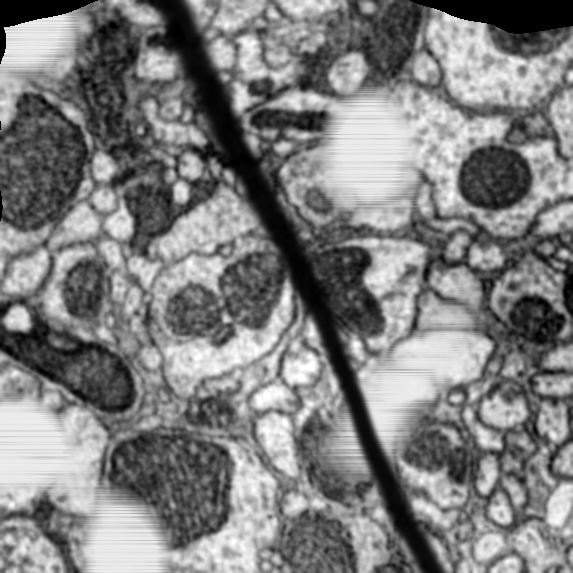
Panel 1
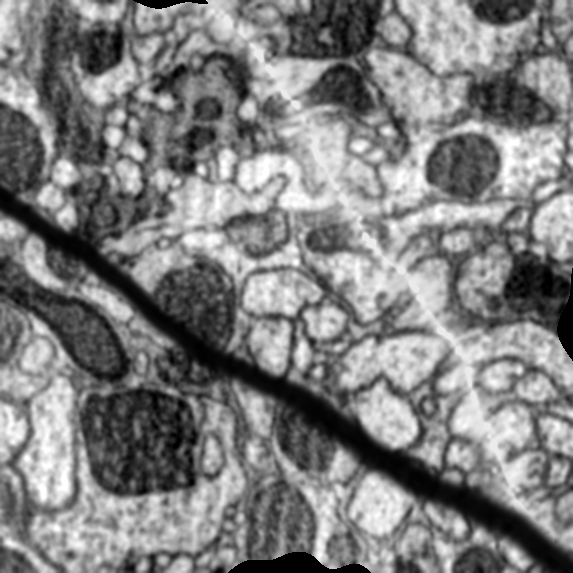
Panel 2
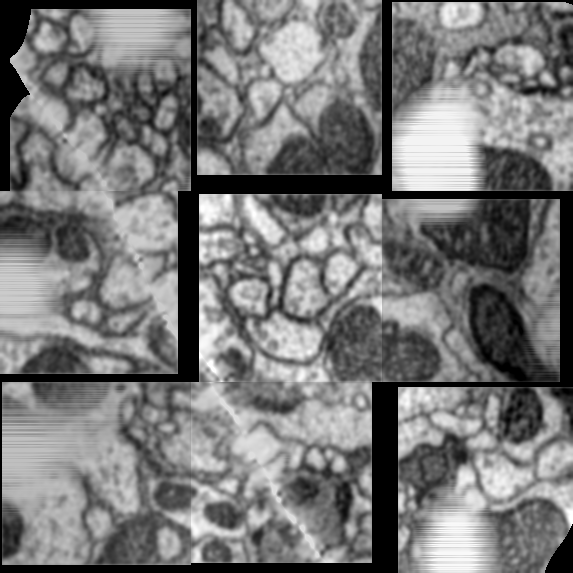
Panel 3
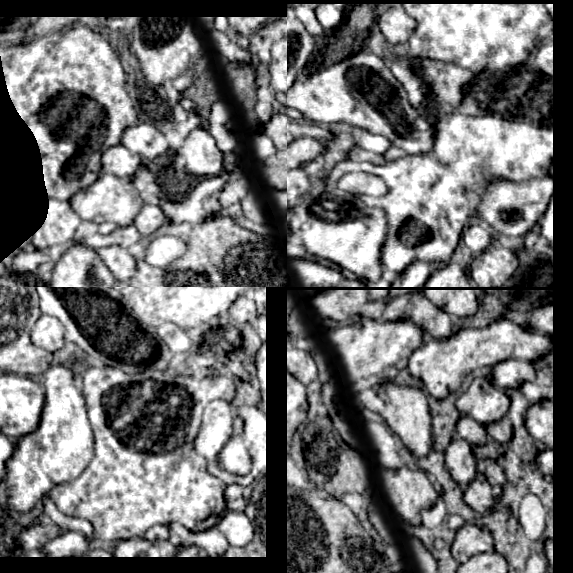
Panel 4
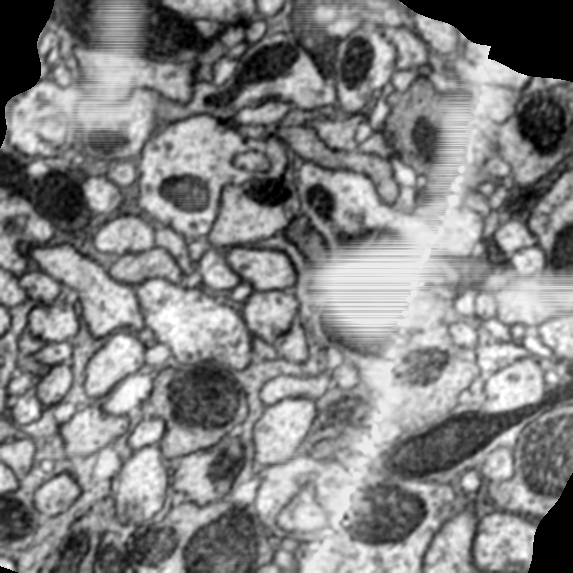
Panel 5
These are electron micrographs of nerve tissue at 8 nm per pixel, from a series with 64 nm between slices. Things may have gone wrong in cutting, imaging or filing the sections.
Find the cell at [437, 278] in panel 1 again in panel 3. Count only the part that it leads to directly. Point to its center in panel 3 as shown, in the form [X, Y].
[118, 289]

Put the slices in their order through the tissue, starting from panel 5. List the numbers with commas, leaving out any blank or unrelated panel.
5, 4, 2, 3, 1

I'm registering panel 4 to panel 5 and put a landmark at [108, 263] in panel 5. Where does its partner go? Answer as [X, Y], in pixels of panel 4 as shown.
[456, 331]

